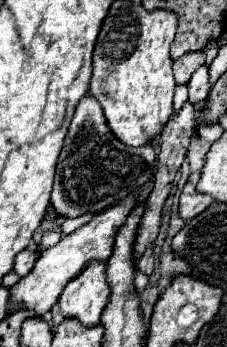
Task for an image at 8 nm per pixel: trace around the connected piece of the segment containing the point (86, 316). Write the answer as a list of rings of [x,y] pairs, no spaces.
[[[90,264],[78,278],[66,284],[58,300],[64,318],[76,318],[84,326],[96,326],[100,322],[102,308],[110,296],[104,266],[106,264]]]

